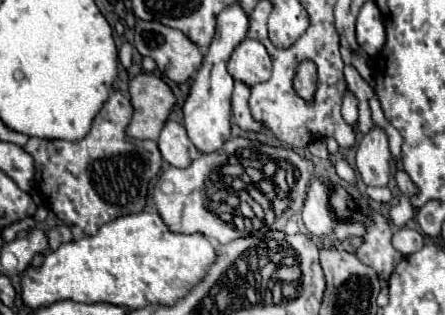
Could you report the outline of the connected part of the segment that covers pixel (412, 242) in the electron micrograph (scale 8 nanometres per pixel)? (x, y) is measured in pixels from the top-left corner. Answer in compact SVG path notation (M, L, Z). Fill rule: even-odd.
M399 228L393 234L393 246L403 256L409 256L409 254L413 254L413 252L417 252L417 250L423 248L423 236L421 236L421 232L411 230L411 228Z

